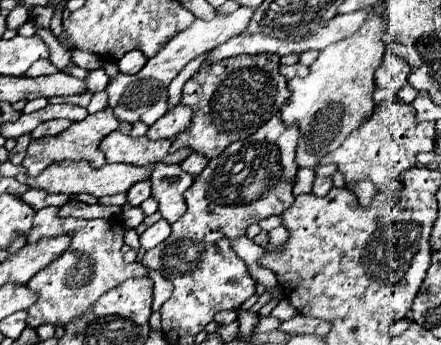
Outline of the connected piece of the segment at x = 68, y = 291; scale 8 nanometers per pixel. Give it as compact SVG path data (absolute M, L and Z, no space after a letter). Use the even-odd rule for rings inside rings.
M45 207L37 211L35 223L31 229L31 235L27 235L29 243L35 243L43 237L55 237L63 233L73 233L71 247L55 259L49 267L39 271L27 287L39 293L39 299L33 307L29 307L27 325L39 327L41 323L53 323L53 325L67 325L73 317L89 311L93 303L107 293L109 289L121 285L125 279L131 277L145 277L147 267L141 263L125 263L123 261L123 225L121 231L113 231L113 225L105 219L73 219L73 217L59 217L57 207Z

